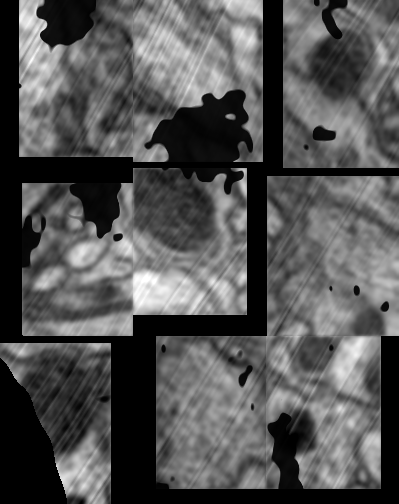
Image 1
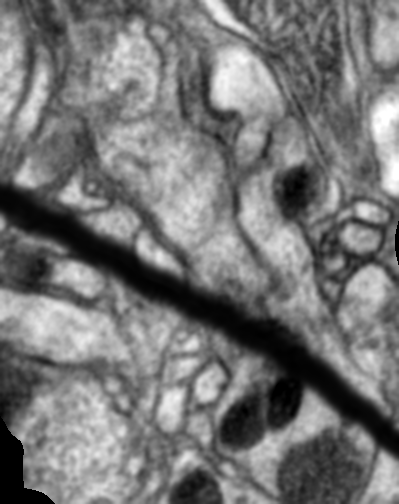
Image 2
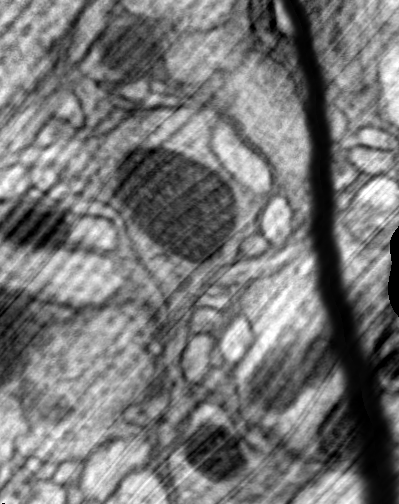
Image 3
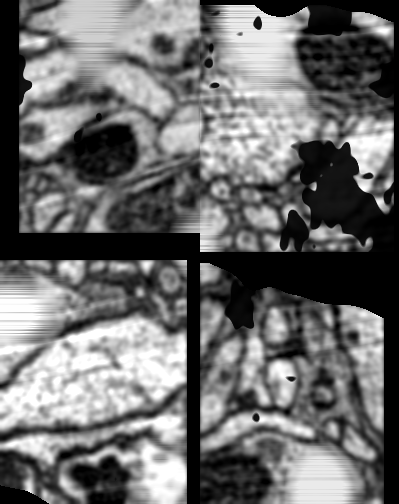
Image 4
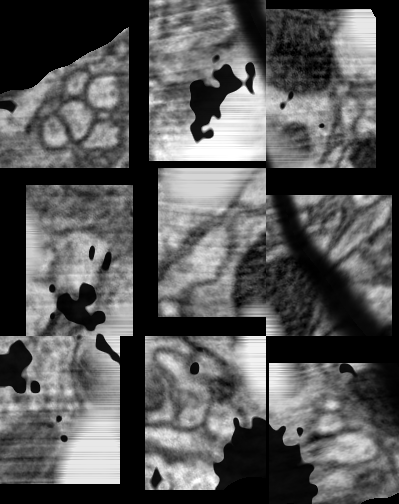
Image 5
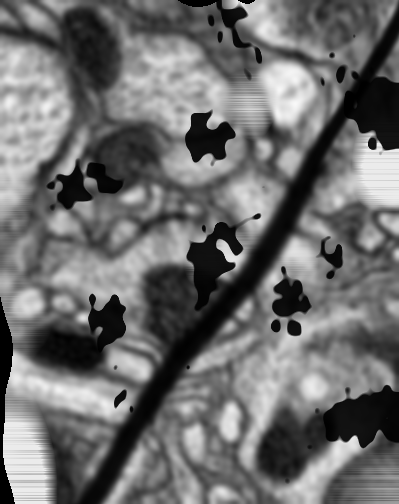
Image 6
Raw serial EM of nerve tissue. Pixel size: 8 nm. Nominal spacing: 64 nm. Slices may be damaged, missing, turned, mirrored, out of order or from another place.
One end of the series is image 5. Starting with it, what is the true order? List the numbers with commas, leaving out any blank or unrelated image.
5, 6, 3, 2, 1, 4

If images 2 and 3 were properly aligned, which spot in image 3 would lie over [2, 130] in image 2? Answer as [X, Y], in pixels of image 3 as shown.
[69, 24]

